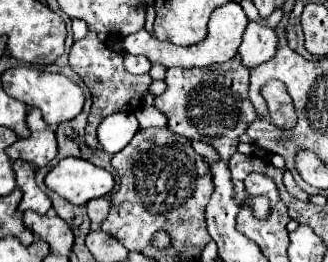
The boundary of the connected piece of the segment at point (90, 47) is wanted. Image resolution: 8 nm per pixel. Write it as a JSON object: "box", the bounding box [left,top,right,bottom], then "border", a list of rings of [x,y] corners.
{"box":[69,31,153,149],"border":[[[89,31],[83,39],[73,43],[71,55],[69,55],[69,65],[93,93],[93,107],[91,107],[87,127],[85,127],[85,143],[91,149],[97,149],[97,145],[99,145],[97,137],[95,137],[97,125],[107,115],[113,115],[119,111],[135,111],[141,105],[143,97],[147,95],[147,89],[153,83],[153,77],[147,73],[145,75],[127,73],[127,69],[123,69],[123,55],[111,51],[105,43],[101,43],[97,33],[93,33],[93,31]]]}

